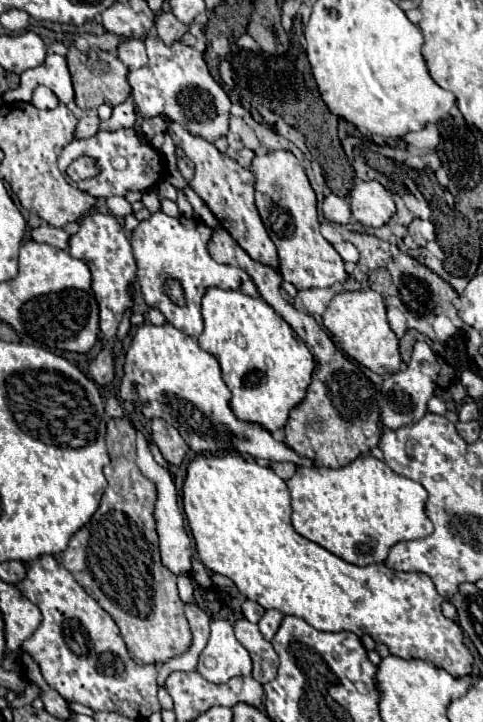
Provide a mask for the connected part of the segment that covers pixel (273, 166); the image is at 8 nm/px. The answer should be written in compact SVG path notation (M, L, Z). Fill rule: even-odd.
M291 151L257 155L251 161L251 171L255 175L255 205L271 241L277 247L283 281L293 283L297 289L331 287L339 281L347 281L349 275L345 273L343 259L319 233L315 191L311 189L297 157Z

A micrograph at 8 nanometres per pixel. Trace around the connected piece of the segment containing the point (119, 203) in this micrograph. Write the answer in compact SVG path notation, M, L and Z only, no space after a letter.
M109 197L107 199L107 207L117 217L125 217L125 215L131 213L131 203L125 197Z

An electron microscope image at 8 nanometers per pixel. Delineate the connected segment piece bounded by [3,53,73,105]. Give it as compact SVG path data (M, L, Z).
M49 53L45 63L41 67L25 71L21 75L21 85L15 91L7 91L3 99L9 103L11 101L29 101L37 85L49 87L57 95L59 103L67 105L69 101L73 101L73 83L71 83L71 75L69 75L65 57Z

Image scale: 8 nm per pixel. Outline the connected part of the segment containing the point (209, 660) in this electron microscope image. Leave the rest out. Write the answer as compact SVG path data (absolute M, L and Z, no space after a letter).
M211 621L211 637L199 655L197 671L211 683L225 683L239 675L251 675L251 657L235 639L229 621Z

